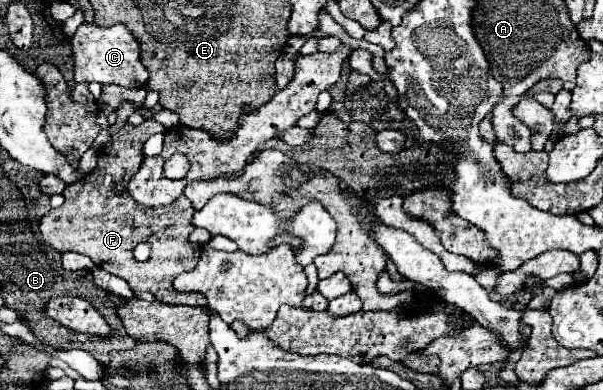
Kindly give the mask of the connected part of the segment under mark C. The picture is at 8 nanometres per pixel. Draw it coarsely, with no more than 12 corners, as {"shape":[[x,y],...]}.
{"shape":[[81,24],[71,38],[75,82],[145,85],[127,26]]}

